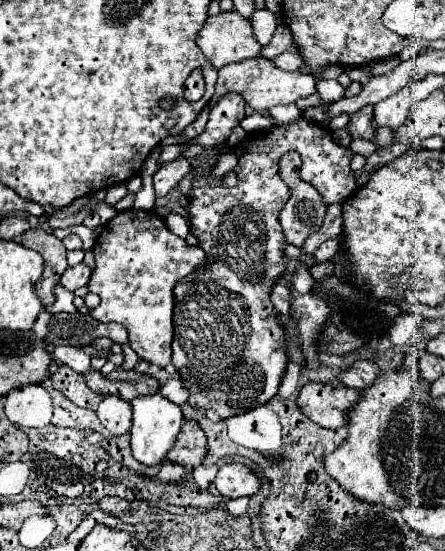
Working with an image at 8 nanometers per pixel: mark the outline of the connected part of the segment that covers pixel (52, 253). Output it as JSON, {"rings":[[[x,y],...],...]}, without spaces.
{"rings":[[[30,228],[22,234],[22,246],[36,250],[44,258],[42,278],[36,282],[36,294],[42,306],[50,306],[54,300],[54,286],[58,284],[62,272],[68,268],[66,264],[66,248],[54,236],[44,232],[42,228]]]}

